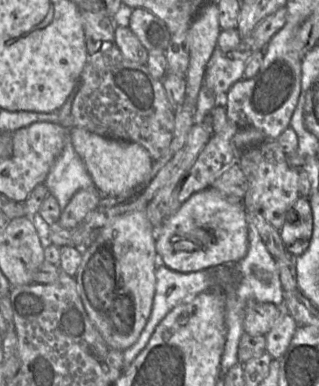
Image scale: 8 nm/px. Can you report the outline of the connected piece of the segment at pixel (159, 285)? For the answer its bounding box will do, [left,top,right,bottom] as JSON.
[124,258,215,368]

